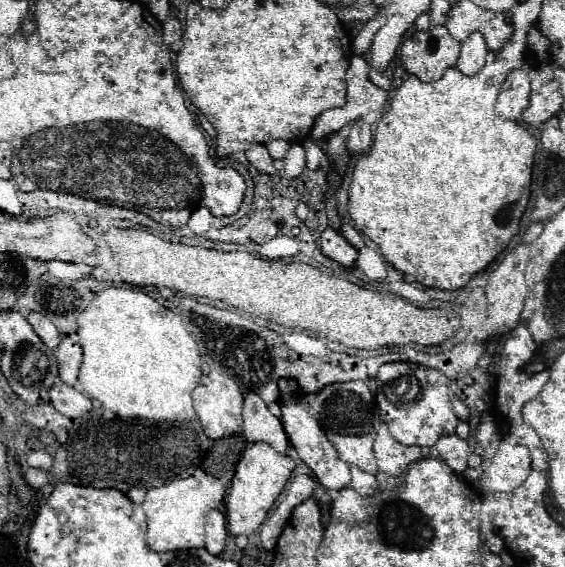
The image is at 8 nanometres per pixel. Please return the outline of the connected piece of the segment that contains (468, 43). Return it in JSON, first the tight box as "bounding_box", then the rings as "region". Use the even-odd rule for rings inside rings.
{"bounding_box":[458,32,488,76],"region":[[[474,32],[470,34],[470,38],[460,42],[460,58],[458,58],[458,70],[472,76],[476,74],[488,58],[488,46],[482,38],[482,34]]]}

